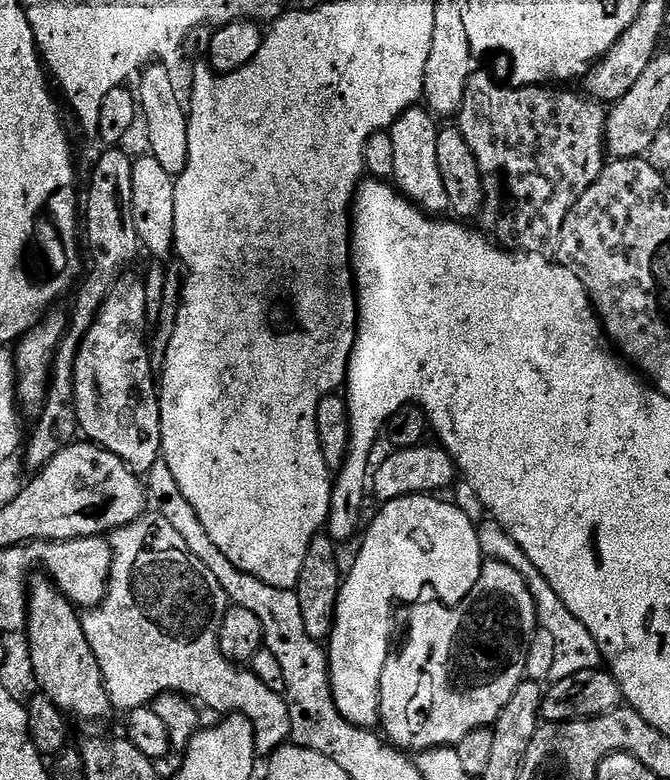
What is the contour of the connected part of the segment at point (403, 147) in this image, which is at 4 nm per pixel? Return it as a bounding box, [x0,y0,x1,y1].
[390,110,449,214]

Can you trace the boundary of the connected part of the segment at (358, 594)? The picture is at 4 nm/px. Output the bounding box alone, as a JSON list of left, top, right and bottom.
[326,494,486,730]

